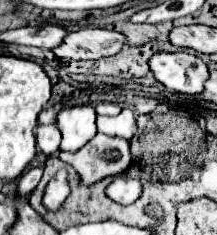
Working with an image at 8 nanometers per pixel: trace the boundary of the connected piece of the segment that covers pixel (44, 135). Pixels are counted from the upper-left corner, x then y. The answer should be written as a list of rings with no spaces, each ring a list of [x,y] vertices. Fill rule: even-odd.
[[[57,123],[51,125],[39,125],[35,129],[35,137],[37,137],[37,149],[45,155],[53,155],[59,151],[61,145],[61,131],[57,127]]]

